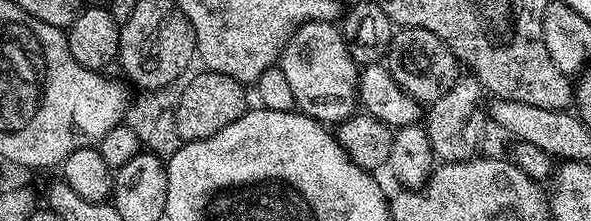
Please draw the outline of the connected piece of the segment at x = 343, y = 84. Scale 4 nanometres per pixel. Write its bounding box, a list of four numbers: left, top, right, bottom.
[278,21,358,123]

